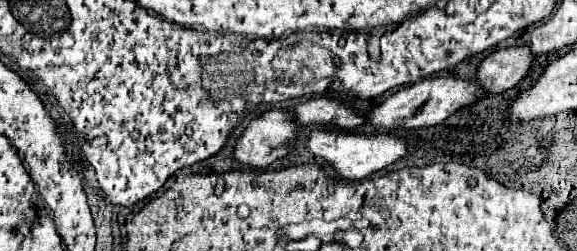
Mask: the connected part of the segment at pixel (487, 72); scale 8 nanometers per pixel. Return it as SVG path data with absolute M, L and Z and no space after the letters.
M529 44L501 48L491 52L477 70L477 80L483 82L483 88L501 94L513 86L517 86L535 64L537 56L531 52Z

